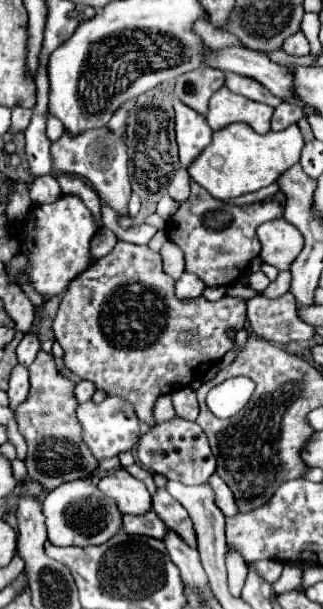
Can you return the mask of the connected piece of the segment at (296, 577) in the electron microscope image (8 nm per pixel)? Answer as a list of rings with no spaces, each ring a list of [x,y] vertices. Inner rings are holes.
[[[285,565],[279,579],[272,584],[275,593],[283,593],[302,586],[302,570],[295,565]]]

